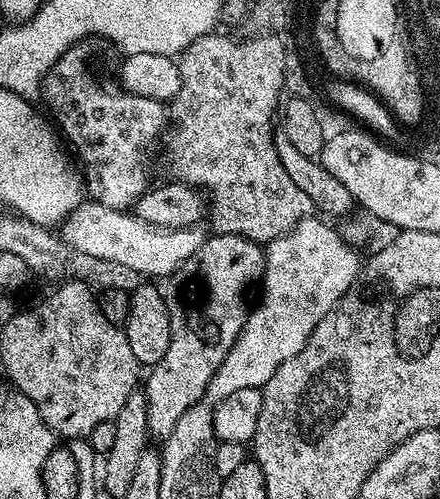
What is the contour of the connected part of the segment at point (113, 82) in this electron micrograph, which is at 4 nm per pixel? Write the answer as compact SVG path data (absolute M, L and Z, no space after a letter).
M86 40L76 42L67 52L63 52L61 59L51 66L49 73L45 75L43 98L49 101L48 113L51 118L53 113L52 121L56 129L63 135L71 150L73 145L72 153L83 171L83 182L87 187L88 197L99 204L107 205L108 208L128 211L136 207L137 201L150 189L151 181L149 182L144 162L153 141L165 124L166 107L150 98L128 94L122 83L105 71L105 49L107 46L104 41Z

